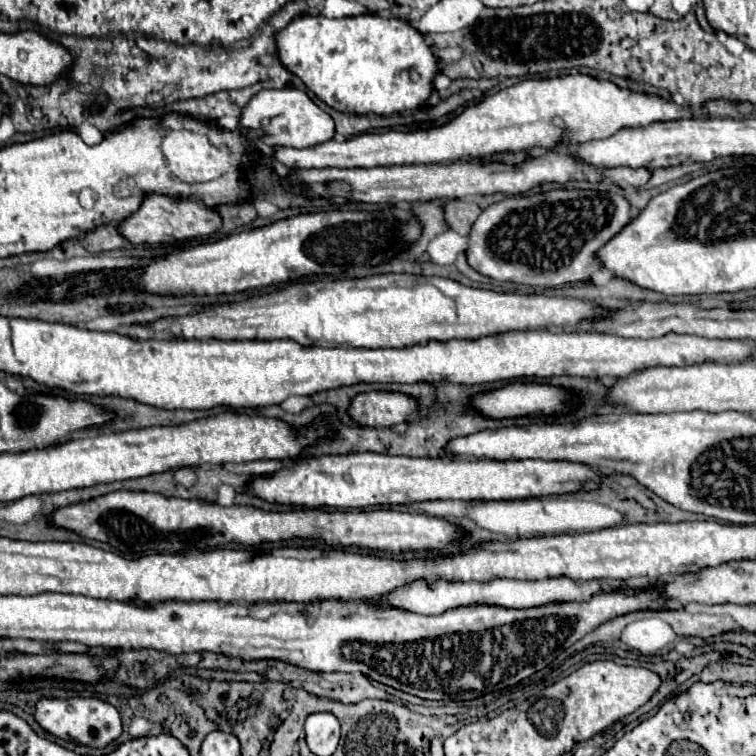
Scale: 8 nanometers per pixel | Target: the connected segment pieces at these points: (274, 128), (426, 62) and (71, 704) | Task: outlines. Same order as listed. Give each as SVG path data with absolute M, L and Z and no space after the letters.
M263 89L261 93L257 93L247 107L241 113L241 127L247 129L257 129L263 131L263 143L271 145L271 147L279 147L279 145L287 145L287 147L315 147L317 143L325 143L329 139L333 139L335 135L335 121L329 113L321 111L309 97L307 93L299 91L299 89Z
M302 14L275 35L281 65L297 75L329 107L345 113L401 113L417 109L433 93L433 77L439 71L437 57L427 39L409 23L381 19L379 15L355 15L329 19Z
M43 697L37 701L35 719L45 731L49 731L59 739L73 739L77 743L93 745L93 747L105 747L107 743L111 743L121 735L119 711L111 703L101 699L95 701L89 697L73 697L73 699Z

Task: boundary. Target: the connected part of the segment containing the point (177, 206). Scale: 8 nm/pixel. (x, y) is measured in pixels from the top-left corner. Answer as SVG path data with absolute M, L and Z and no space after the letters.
M149 195L145 197L143 205L139 211L135 211L129 219L125 219L119 227L119 233L127 237L133 245L139 243L171 243L171 241L181 241L181 239L191 239L191 237L209 237L221 229L223 221L215 209L207 209L197 205L195 201L185 201L185 199L171 199L165 195Z

